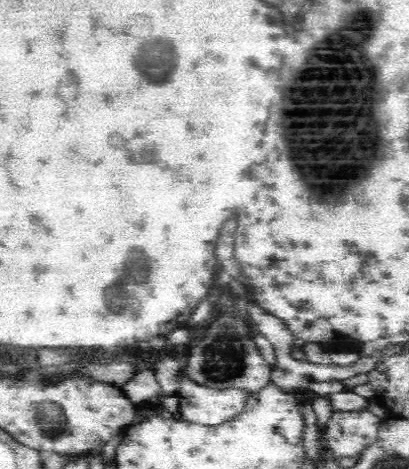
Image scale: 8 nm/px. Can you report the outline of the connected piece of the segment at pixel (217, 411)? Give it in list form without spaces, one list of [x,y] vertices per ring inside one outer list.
[[[184,377],[179,379],[178,384],[174,396],[180,401],[180,416],[186,422],[204,426],[220,426],[236,419],[243,414],[248,400],[254,394],[244,387],[211,390],[184,380]]]

